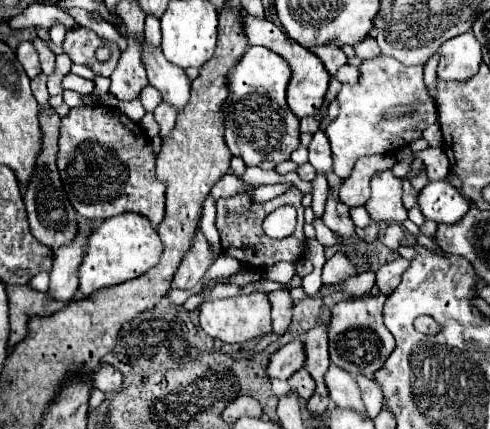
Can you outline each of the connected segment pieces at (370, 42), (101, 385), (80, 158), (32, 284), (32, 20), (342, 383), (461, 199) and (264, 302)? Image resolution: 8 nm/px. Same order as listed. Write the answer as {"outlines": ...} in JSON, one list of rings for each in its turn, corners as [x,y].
{"outlines":[[[[367,38],[367,40],[363,40],[361,44],[357,44],[355,52],[357,52],[357,56],[359,56],[361,60],[381,56],[381,48],[377,46],[377,40],[375,40],[375,38]]],[[[107,364],[107,366],[101,366],[93,374],[93,384],[95,384],[95,388],[99,388],[105,394],[123,392],[123,374],[117,368]]],[[[77,106],[61,118],[59,130],[59,154],[57,154],[57,168],[71,200],[73,208],[85,216],[95,220],[105,220],[109,216],[119,216],[123,212],[137,212],[151,220],[157,228],[165,216],[165,184],[155,176],[155,154],[151,140],[145,136],[141,124],[131,122],[121,110],[107,108],[107,106]]],[[[39,272],[37,276],[33,276],[27,284],[29,288],[37,290],[37,292],[47,292],[49,290],[49,274],[47,272]]],[[[33,4],[29,6],[25,12],[21,12],[19,16],[15,16],[15,20],[9,20],[11,28],[51,28],[55,22],[65,24],[69,30],[77,28],[77,22],[73,22],[73,18],[69,14],[65,14],[61,8],[51,6],[51,4]]],[[[331,364],[329,370],[325,372],[325,386],[329,390],[331,400],[337,406],[341,406],[341,408],[353,408],[357,412],[365,412],[365,406],[363,406],[357,382],[343,368]]],[[[435,180],[421,190],[417,204],[427,220],[437,224],[455,224],[465,216],[471,202],[465,200],[465,196],[459,194],[459,190],[453,188],[447,180]]],[[[249,294],[249,296],[233,296],[227,300],[215,300],[215,302],[207,302],[201,304],[201,328],[213,336],[219,338],[223,342],[245,342],[245,340],[253,340],[257,336],[263,336],[267,332],[271,332],[269,324],[271,324],[271,310],[269,310],[269,300],[267,294]]]]}

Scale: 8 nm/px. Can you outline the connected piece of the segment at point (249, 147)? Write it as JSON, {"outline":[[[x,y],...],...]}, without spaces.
{"outline":[[[251,46],[245,56],[235,64],[229,74],[231,92],[225,100],[225,140],[233,156],[241,156],[247,166],[257,166],[259,162],[285,162],[291,152],[299,146],[299,118],[291,112],[285,102],[285,90],[291,80],[291,66],[273,50],[265,46]]]}

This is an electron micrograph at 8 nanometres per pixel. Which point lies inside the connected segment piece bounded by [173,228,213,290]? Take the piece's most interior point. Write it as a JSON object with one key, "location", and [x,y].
{"location":[198,259]}

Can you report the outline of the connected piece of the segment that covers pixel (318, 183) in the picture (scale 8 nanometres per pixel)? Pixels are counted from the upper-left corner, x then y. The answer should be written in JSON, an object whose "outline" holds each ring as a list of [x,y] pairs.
{"outline":[[[319,174],[313,180],[313,212],[315,212],[315,220],[319,220],[323,216],[323,206],[325,206],[325,200],[327,200],[327,190],[329,190],[329,184],[327,184],[325,176]]]}

